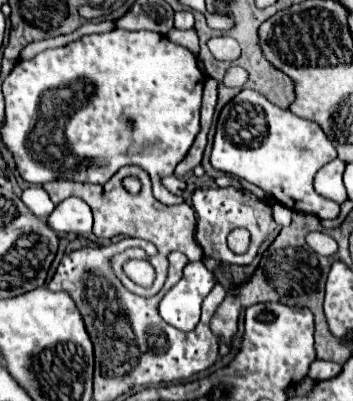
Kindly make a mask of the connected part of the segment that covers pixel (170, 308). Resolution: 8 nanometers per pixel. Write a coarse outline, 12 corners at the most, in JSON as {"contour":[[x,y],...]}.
{"contour":[[188,262],[158,312],[178,330],[192,330],[200,304],[216,286],[202,262]]}

